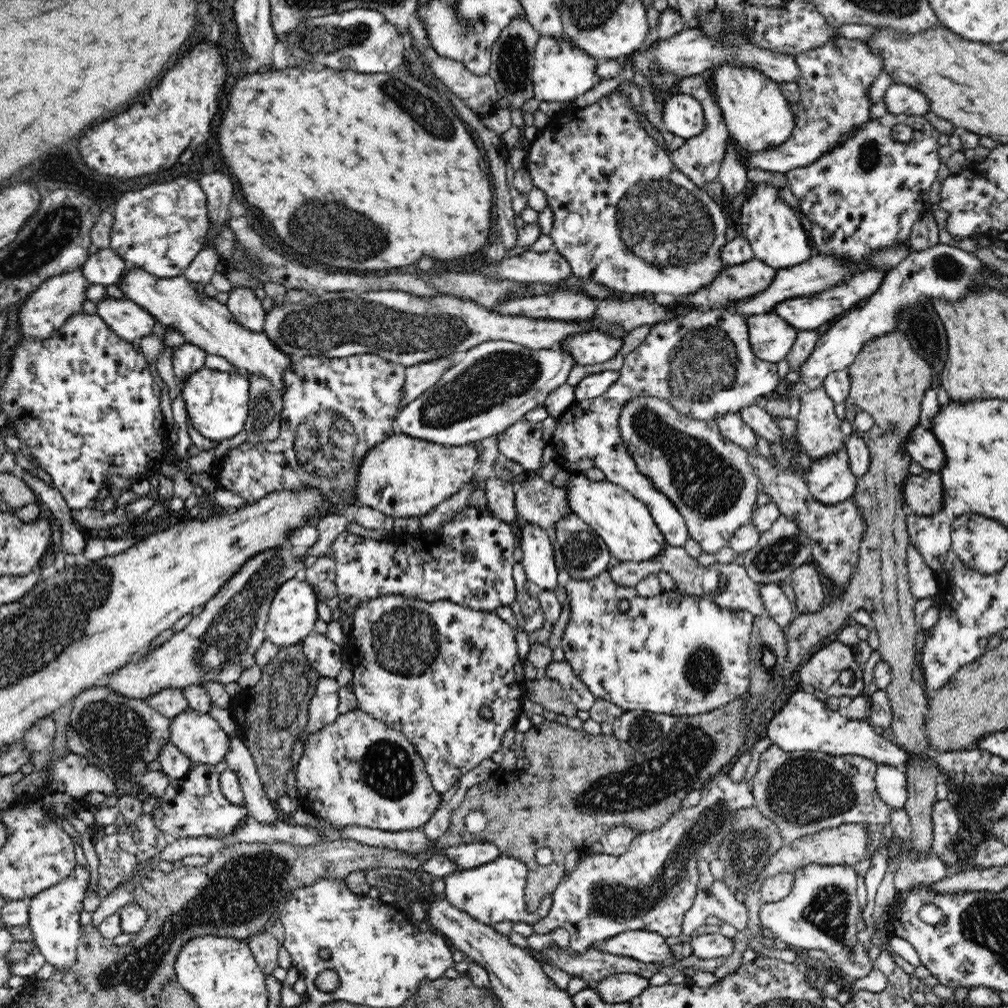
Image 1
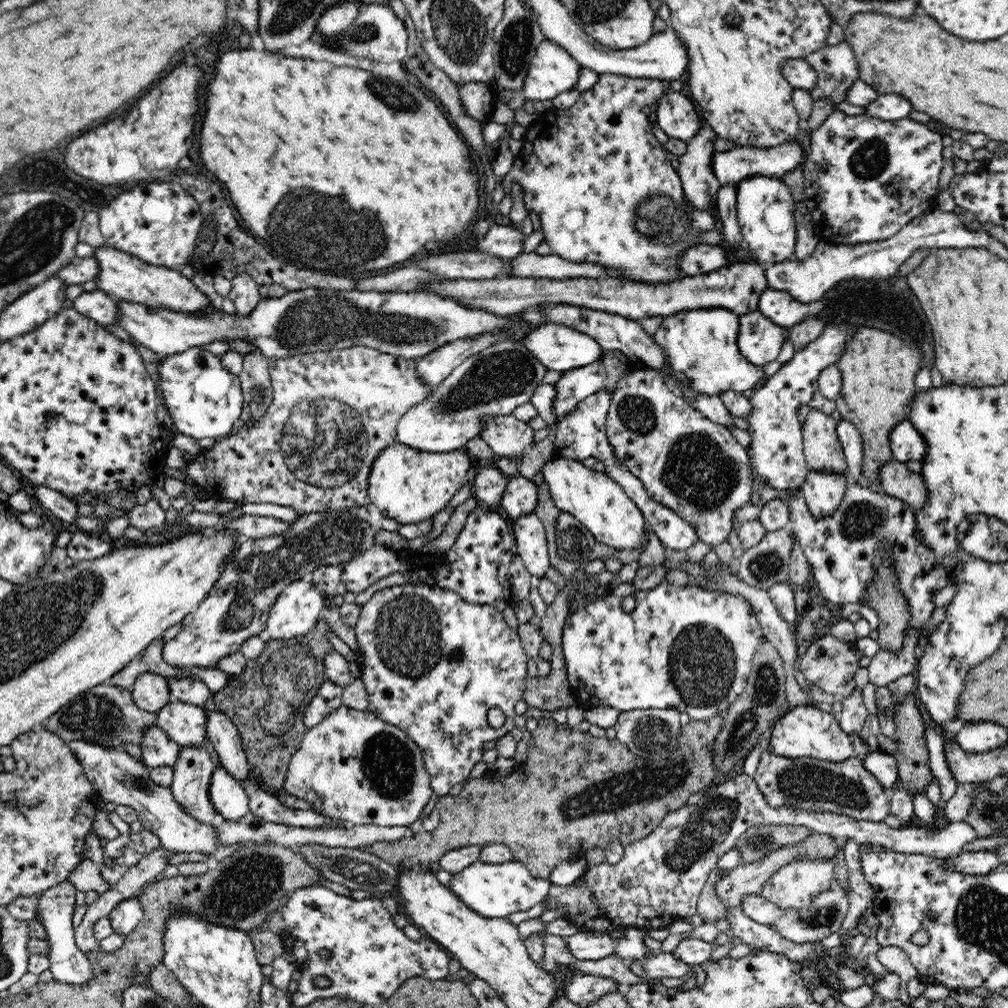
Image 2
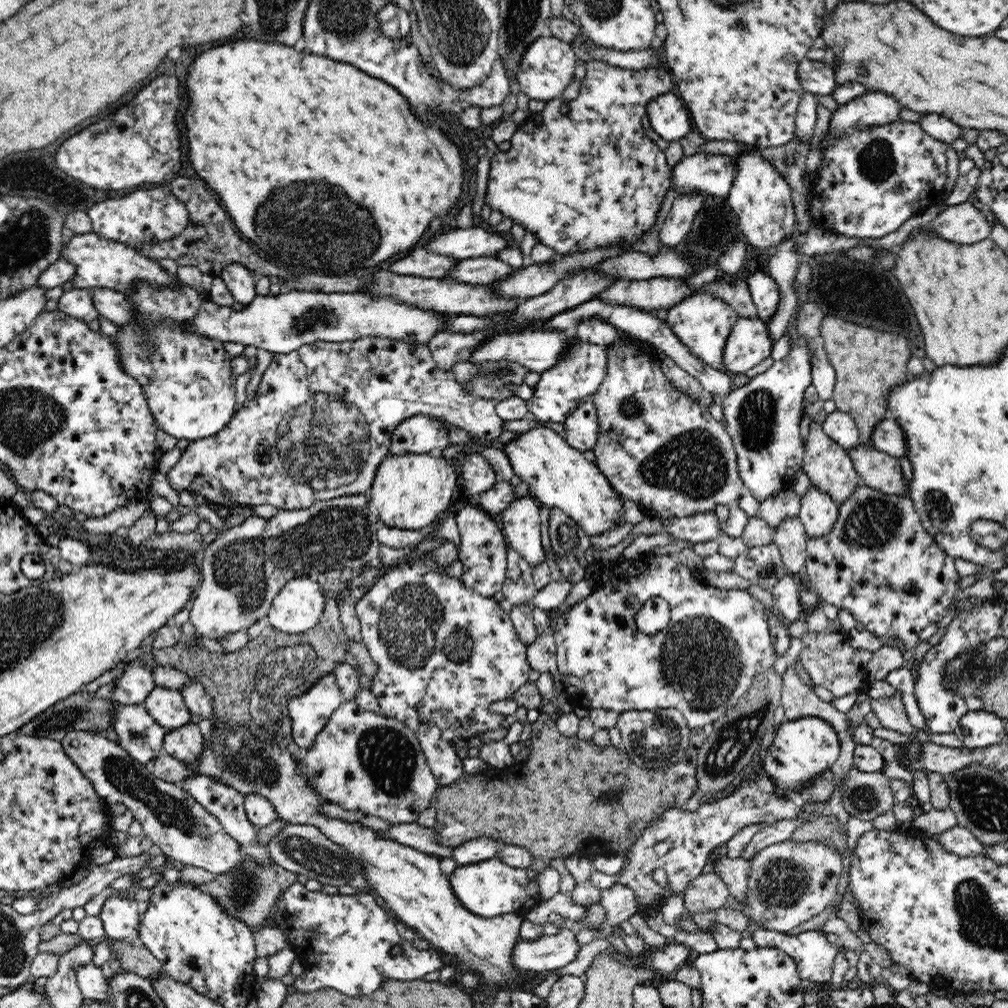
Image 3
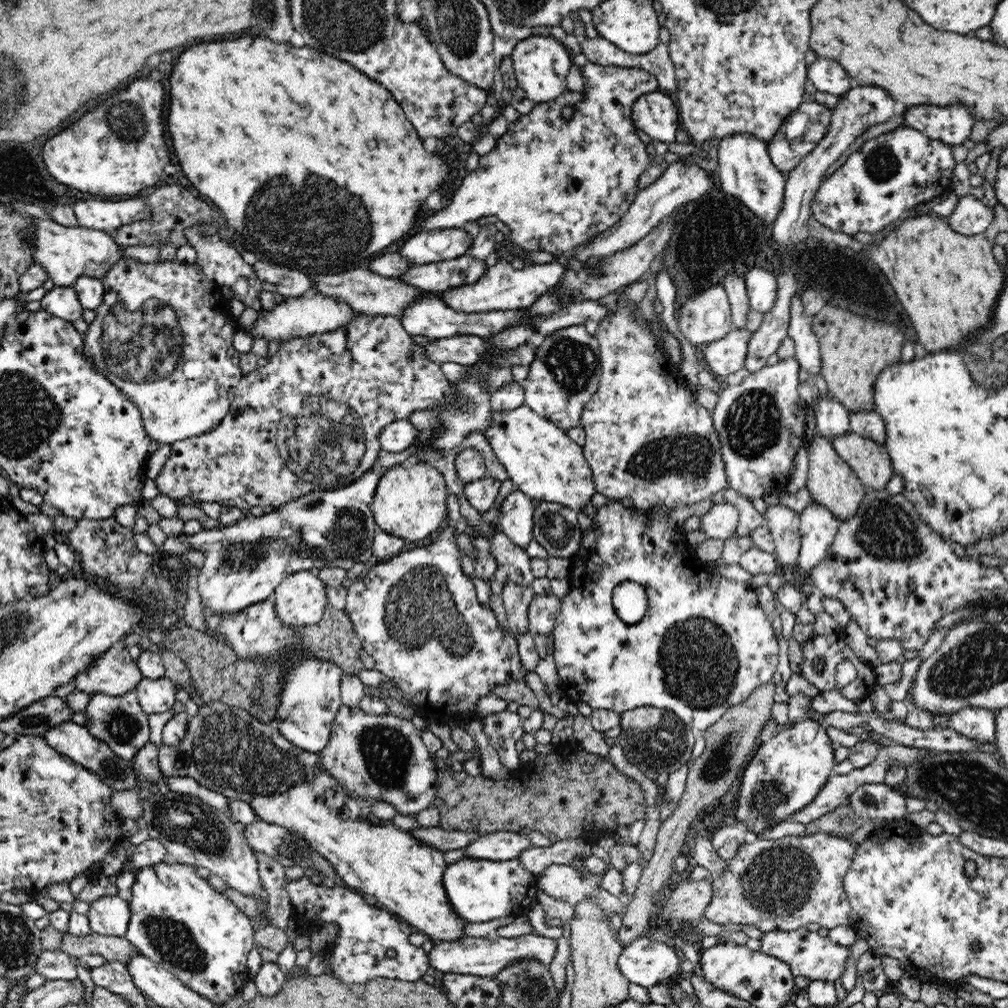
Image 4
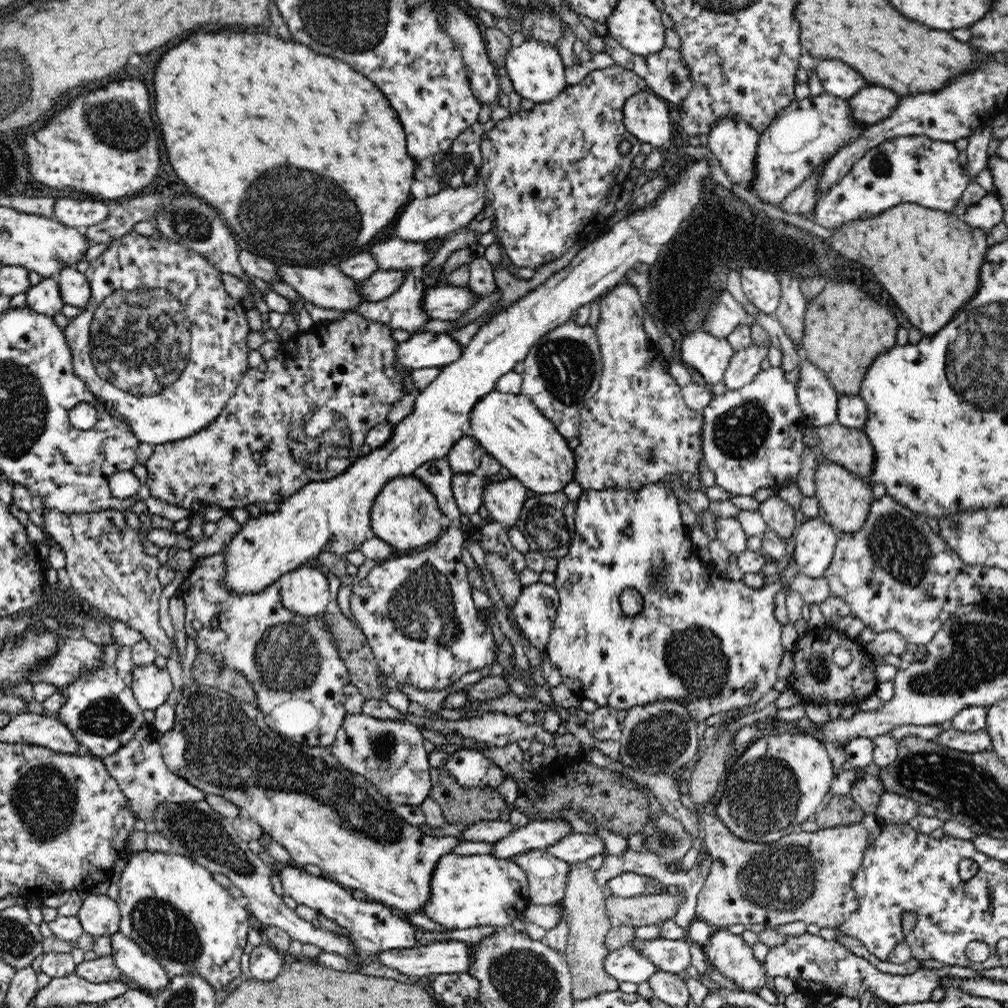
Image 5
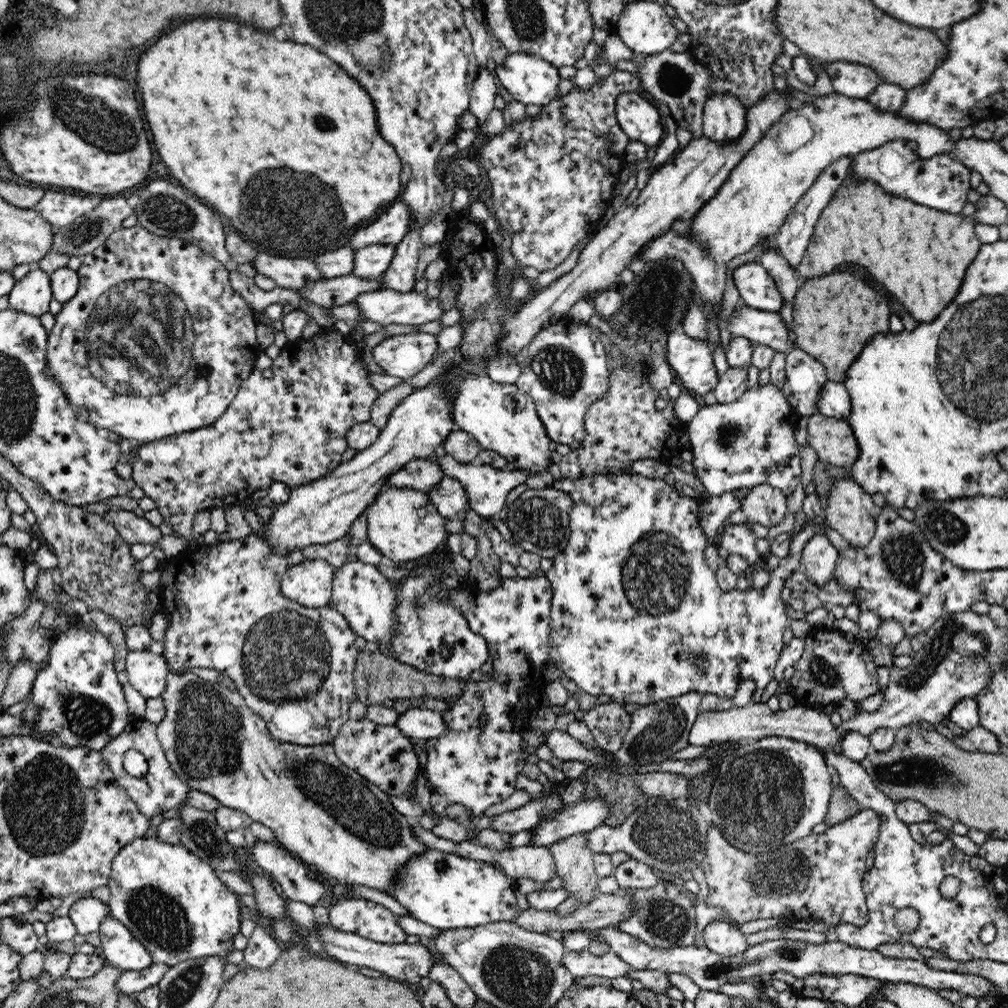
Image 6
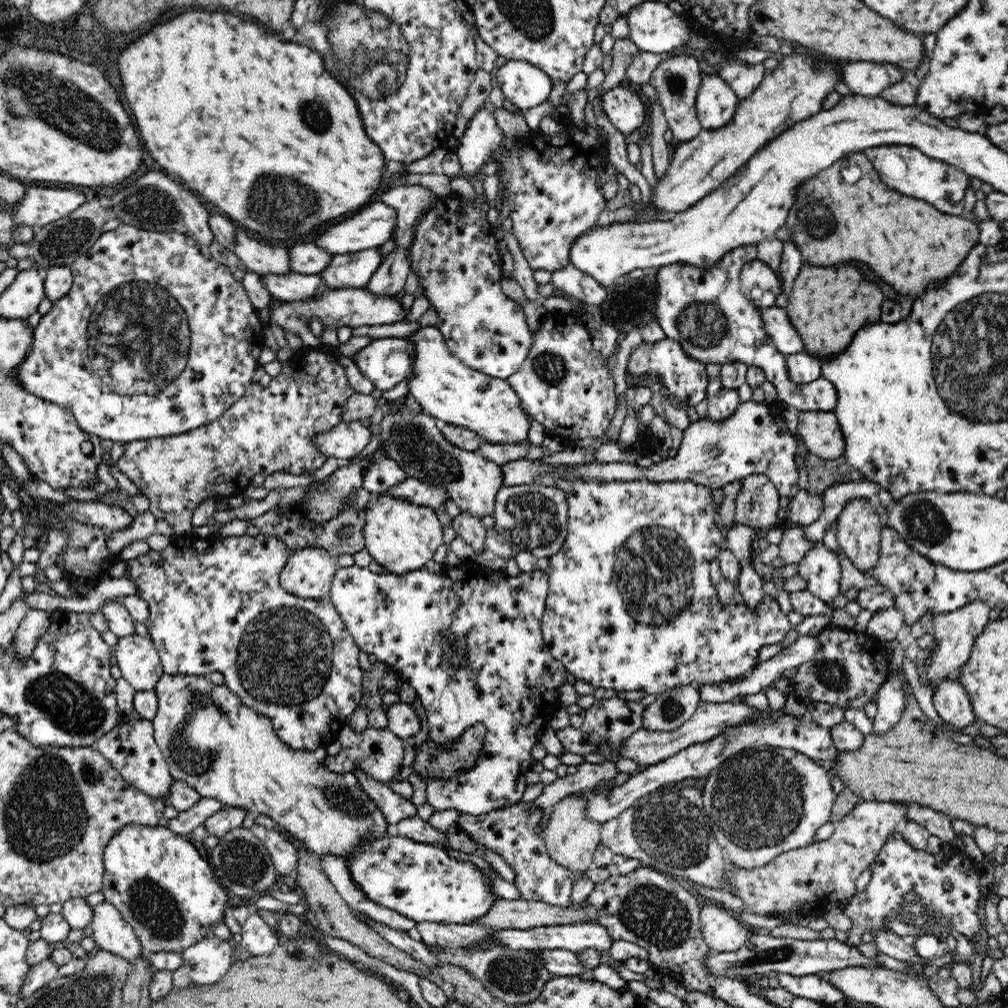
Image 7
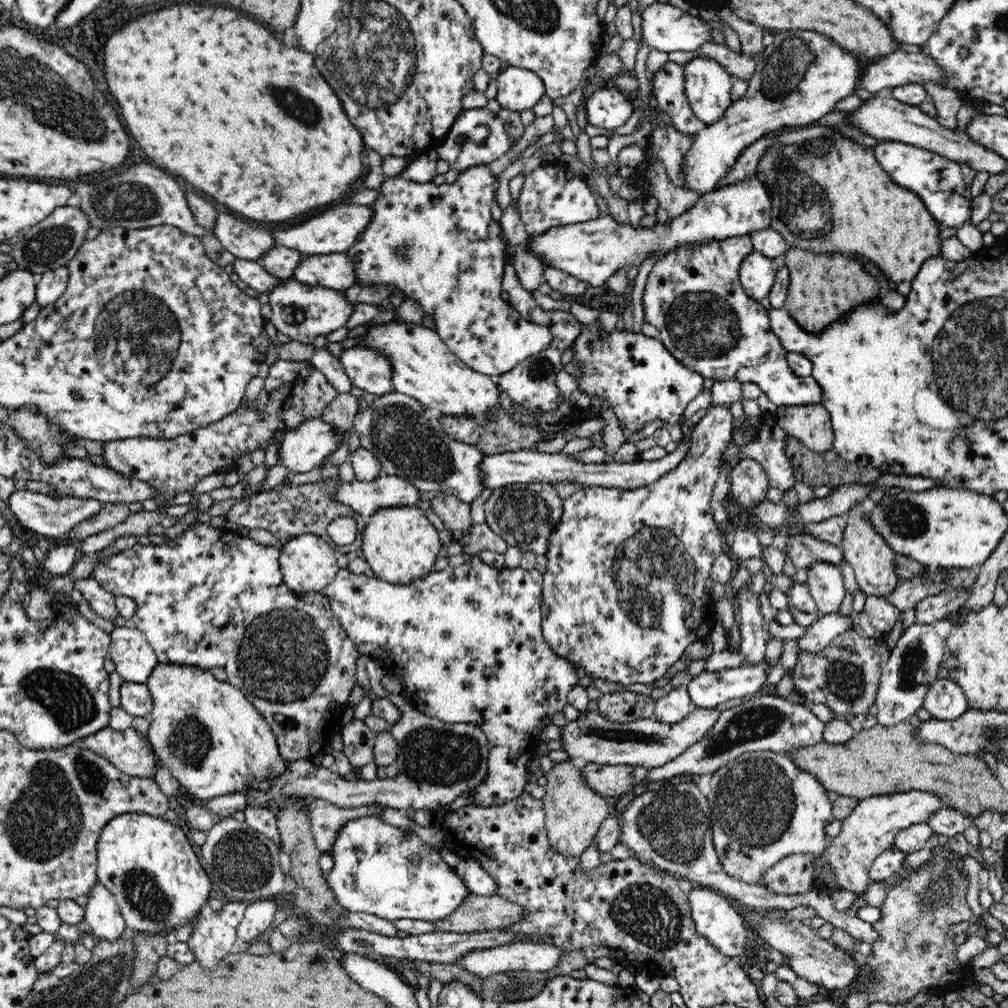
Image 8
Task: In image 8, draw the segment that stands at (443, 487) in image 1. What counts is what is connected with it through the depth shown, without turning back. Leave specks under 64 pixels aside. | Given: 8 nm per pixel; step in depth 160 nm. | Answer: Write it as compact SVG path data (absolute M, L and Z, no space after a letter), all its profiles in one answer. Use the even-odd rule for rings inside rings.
M415 505L386 507L373 514L365 525L359 554L376 578L407 585L435 570L441 547L438 534L424 511Z

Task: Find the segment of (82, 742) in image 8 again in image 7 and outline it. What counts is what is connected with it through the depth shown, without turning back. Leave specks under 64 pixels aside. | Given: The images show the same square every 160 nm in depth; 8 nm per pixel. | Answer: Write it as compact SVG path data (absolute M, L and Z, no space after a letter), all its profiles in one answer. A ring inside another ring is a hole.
M140 718L127 723L119 723L110 732L100 736L92 747L111 762L112 768L115 768L128 784L152 798L166 798L168 801L168 788L173 778L170 767L155 741L152 721Z

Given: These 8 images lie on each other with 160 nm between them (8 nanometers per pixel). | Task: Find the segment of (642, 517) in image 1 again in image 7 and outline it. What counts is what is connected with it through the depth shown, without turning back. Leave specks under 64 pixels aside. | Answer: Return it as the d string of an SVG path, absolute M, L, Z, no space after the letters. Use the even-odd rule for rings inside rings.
M420 326L414 332L404 336L404 339L406 343L412 343L413 354L412 372L406 378L408 392L425 413L447 424L472 430L485 442L503 444L524 443L527 440L530 426L527 415L520 407L520 399L516 397L516 392L512 390L506 379L494 378L466 366L451 353L436 326Z

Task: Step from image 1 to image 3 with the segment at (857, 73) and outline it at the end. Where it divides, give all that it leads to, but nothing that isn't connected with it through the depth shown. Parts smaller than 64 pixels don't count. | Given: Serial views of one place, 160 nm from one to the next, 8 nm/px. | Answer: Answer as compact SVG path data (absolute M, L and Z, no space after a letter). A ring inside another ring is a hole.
M695 153L683 156L670 170L670 188L678 195L704 193L728 196L734 178L734 161L724 155Z

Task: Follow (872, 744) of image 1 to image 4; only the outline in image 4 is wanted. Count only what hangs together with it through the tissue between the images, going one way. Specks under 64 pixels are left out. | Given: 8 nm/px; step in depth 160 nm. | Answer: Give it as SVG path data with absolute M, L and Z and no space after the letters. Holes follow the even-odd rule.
M805 719L801 723L796 722L770 739L759 741L757 749L741 775L734 818L746 826L746 831L759 836L808 806L823 789L825 782L828 782L834 774L832 768L836 763L834 760L835 746L826 734L826 730L810 719Z

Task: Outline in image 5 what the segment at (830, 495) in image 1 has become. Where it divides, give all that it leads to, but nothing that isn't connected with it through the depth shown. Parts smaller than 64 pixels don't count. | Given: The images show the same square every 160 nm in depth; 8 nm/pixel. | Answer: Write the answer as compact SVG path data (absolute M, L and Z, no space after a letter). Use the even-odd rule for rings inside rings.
M821 516L803 522L794 540L799 572L812 578L823 577L833 560L838 535Z

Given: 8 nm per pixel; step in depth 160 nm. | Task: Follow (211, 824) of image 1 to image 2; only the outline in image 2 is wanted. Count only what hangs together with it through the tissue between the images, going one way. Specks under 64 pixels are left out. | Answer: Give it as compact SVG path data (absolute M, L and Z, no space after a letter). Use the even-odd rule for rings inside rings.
M200 744L179 746L173 766L172 794L188 814L200 822L212 824L216 809L210 803L208 786L216 767L210 753Z

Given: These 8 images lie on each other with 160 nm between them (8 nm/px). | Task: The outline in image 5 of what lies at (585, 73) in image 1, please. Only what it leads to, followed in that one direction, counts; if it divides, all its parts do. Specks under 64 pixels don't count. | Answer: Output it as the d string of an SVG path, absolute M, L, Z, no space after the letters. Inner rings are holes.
M532 39L523 41L519 46L512 46L505 57L505 69L516 93L535 103L550 102L567 86L565 67L558 49Z

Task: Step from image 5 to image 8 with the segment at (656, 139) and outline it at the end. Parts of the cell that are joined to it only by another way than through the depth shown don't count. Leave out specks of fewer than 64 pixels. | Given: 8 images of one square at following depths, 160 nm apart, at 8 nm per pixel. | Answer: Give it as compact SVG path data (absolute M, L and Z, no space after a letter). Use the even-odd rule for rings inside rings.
M596 88L585 100L586 122L596 128L615 130L630 118L634 106L616 88Z

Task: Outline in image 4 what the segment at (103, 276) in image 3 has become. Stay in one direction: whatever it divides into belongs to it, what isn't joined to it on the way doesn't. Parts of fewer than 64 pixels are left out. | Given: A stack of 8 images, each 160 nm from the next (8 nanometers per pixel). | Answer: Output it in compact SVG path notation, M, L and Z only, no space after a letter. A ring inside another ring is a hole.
M28 216L29 226L18 237L32 247L32 262L40 265L55 286L72 287L79 276L100 278L114 262L122 258L118 244L109 232L63 226L52 219Z

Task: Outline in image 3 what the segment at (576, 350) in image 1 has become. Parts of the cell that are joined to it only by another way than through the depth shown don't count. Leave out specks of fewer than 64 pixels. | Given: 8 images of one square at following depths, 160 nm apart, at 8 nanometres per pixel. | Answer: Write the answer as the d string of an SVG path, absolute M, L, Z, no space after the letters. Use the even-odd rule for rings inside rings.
M536 329L521 333L504 332L502 335L492 336L478 344L472 350L470 362L482 364L485 362L510 361L526 367L532 372L544 372L552 364L559 361L560 356L568 350L568 333L558 331L548 331L546 329Z

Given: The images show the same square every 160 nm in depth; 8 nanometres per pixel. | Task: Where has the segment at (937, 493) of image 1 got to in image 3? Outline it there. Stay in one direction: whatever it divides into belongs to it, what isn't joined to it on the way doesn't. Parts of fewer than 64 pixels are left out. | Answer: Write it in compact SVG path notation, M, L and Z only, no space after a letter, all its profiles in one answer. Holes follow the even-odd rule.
M858 442L851 450L847 450L848 456L852 459L855 472L864 479L864 486L882 492L884 494L908 495L910 483L904 481L900 464L896 462L896 457L889 456L884 452L874 449L872 446Z

